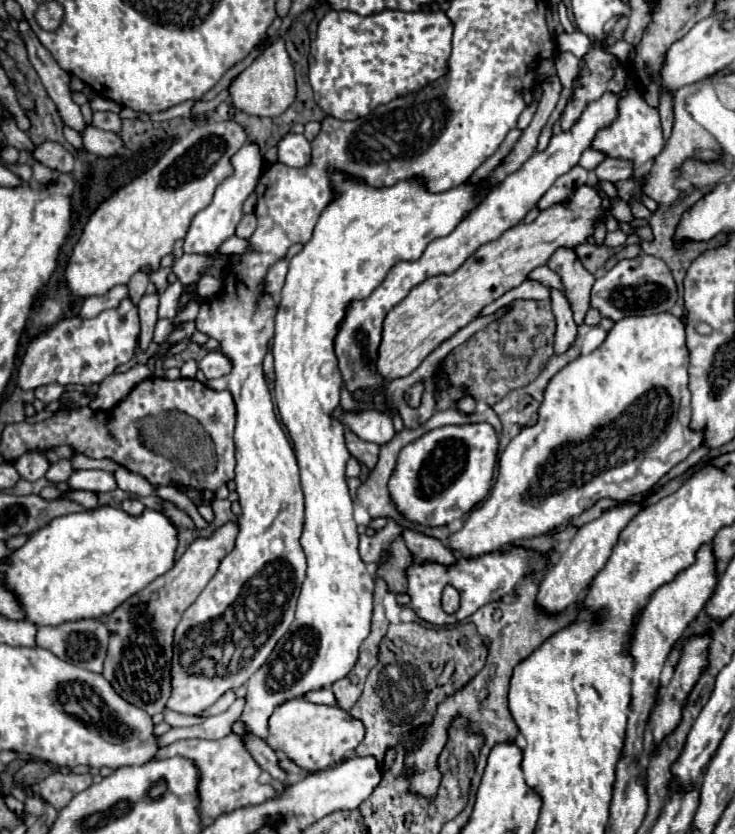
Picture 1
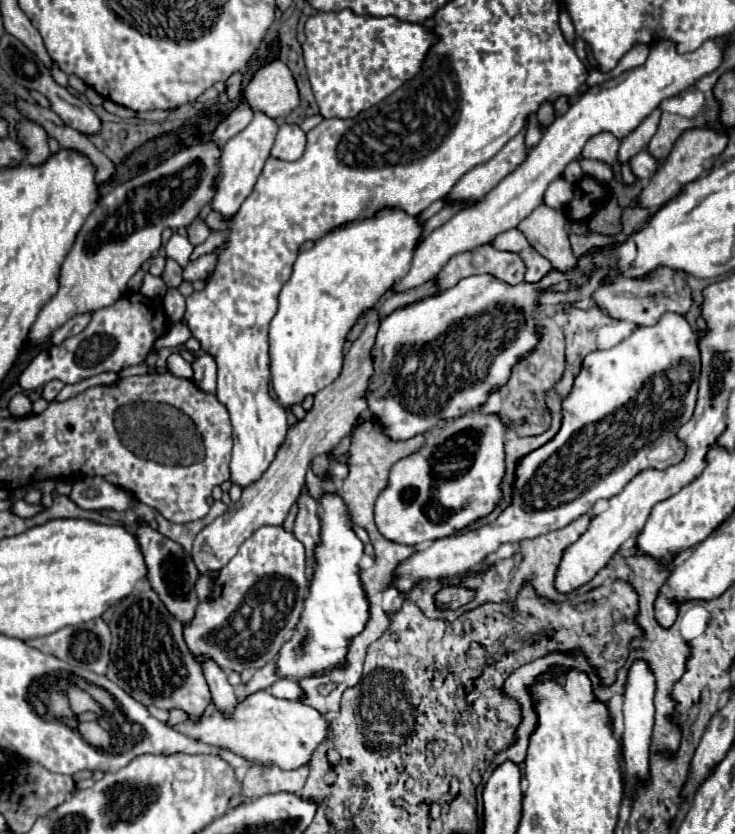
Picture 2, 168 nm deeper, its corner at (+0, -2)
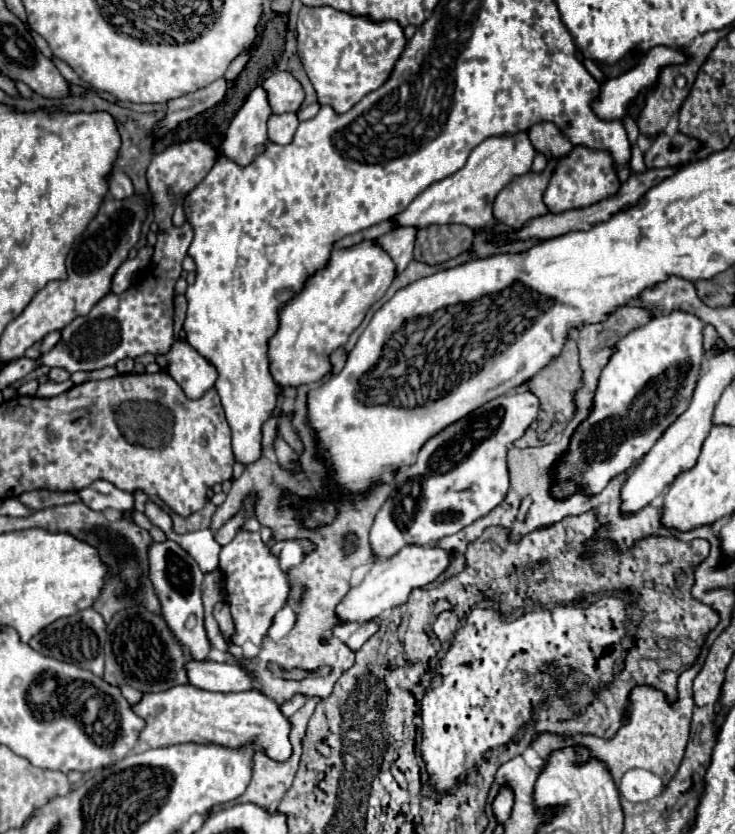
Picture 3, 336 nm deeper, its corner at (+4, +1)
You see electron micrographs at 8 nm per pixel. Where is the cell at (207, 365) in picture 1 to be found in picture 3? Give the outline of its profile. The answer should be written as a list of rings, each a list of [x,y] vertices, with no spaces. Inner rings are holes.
[[[185,340],[173,342],[167,354],[157,354],[157,364],[167,370],[191,400],[201,398],[217,380],[215,366]]]

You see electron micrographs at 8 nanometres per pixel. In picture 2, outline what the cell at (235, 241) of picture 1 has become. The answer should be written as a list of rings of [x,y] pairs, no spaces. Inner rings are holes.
[[[173,233],[171,239],[169,239],[169,243],[165,245],[165,251],[167,251],[167,257],[175,259],[181,267],[185,267],[185,261],[193,253],[193,245],[181,233]]]

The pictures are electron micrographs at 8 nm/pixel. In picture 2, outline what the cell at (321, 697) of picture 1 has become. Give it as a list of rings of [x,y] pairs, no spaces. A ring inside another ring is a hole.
[[[277,679],[269,691],[275,695],[275,697],[281,697],[281,699],[295,699],[295,701],[301,701],[305,697],[305,691],[301,689],[301,685],[293,679]]]

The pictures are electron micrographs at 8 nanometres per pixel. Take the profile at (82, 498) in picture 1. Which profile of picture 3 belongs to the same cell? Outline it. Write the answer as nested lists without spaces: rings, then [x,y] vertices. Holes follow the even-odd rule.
[[[105,480],[93,482],[85,490],[81,490],[79,496],[91,510],[115,508],[119,512],[129,512],[133,508],[133,496],[125,490],[119,490],[111,482],[105,482]]]

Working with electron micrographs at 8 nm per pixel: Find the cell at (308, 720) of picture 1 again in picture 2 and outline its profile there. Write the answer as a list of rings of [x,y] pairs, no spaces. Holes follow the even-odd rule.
[[[259,691],[241,701],[231,719],[223,719],[223,715],[215,713],[211,719],[197,725],[193,721],[185,721],[175,725],[175,729],[203,743],[227,747],[237,755],[263,765],[273,763],[281,769],[299,769],[311,761],[315,749],[327,739],[329,721],[317,709],[301,701],[277,699],[269,691]]]

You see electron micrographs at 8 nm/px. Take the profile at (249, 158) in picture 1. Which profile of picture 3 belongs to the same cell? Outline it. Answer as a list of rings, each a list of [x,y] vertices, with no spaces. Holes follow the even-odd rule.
[[[257,86],[249,92],[247,100],[231,120],[219,152],[237,164],[247,166],[267,146],[269,116],[271,108],[267,102],[267,92],[263,86]]]

